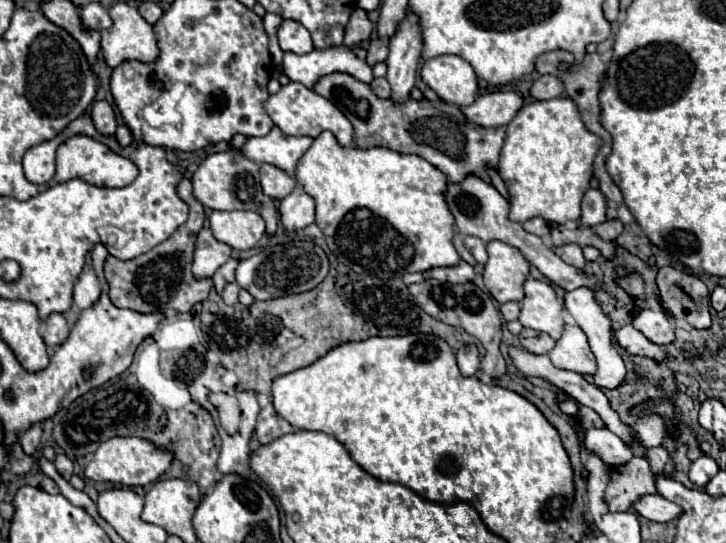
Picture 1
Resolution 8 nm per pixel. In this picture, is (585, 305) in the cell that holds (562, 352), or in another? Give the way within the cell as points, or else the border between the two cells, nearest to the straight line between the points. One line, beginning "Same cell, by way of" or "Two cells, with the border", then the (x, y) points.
Two cells, with the border (571, 321), (584, 331), (590, 345), (590, 350), (592, 350), (592, 354), (596, 357), (597, 370), (593, 375)

